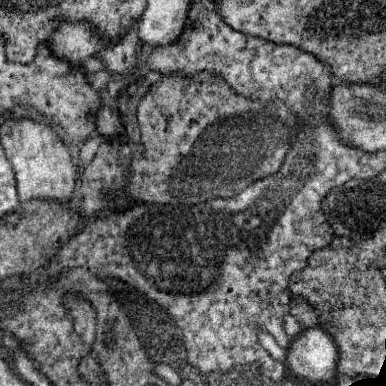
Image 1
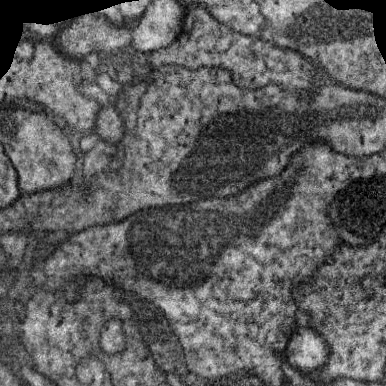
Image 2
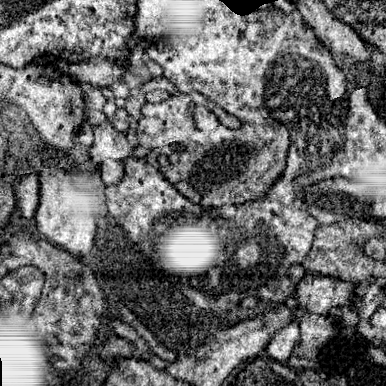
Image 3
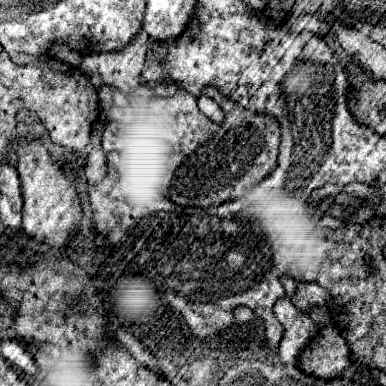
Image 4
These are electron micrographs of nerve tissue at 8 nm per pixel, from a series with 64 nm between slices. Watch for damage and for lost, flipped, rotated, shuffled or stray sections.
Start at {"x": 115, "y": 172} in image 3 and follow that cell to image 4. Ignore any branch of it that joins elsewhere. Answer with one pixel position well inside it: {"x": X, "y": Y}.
{"x": 96, "y": 166}

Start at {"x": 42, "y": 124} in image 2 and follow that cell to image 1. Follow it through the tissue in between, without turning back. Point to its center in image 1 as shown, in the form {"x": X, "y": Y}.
{"x": 43, "y": 167}

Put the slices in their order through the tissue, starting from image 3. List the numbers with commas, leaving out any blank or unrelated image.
3, 4, 1, 2

